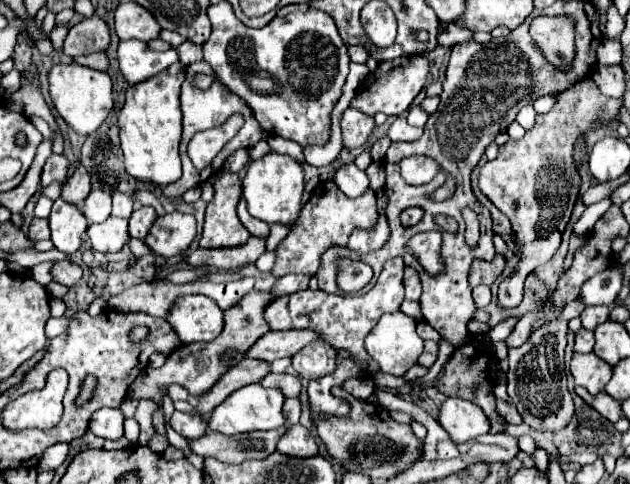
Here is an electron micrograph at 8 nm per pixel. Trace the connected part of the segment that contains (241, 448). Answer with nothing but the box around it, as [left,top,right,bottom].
[189,424,287,464]

